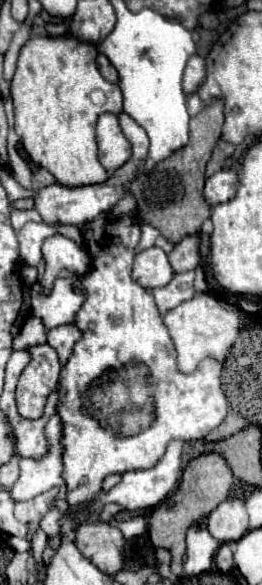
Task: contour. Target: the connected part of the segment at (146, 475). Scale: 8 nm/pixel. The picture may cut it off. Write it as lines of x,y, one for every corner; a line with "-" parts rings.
172,441
164,453
164,457
160,459
160,463
152,469
146,471
132,471
132,473
124,473
122,481
112,487
108,493
100,491
98,499
102,503
116,503
128,511
138,511
138,509
150,509
156,507
160,501
164,501
178,485
178,481
182,479
182,441

